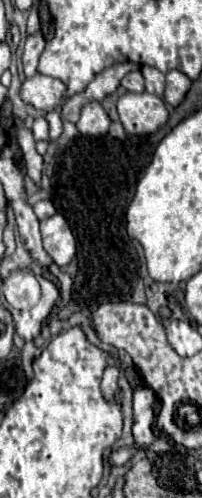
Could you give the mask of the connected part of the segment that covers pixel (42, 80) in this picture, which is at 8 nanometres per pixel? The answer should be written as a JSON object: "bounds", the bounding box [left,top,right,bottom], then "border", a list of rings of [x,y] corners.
{"bounds":[20,73,64,111],"border":[[[40,73],[26,77],[20,85],[20,99],[40,111],[50,111],[52,107],[56,107],[58,101],[62,99],[62,93],[64,93],[62,81]]]}

